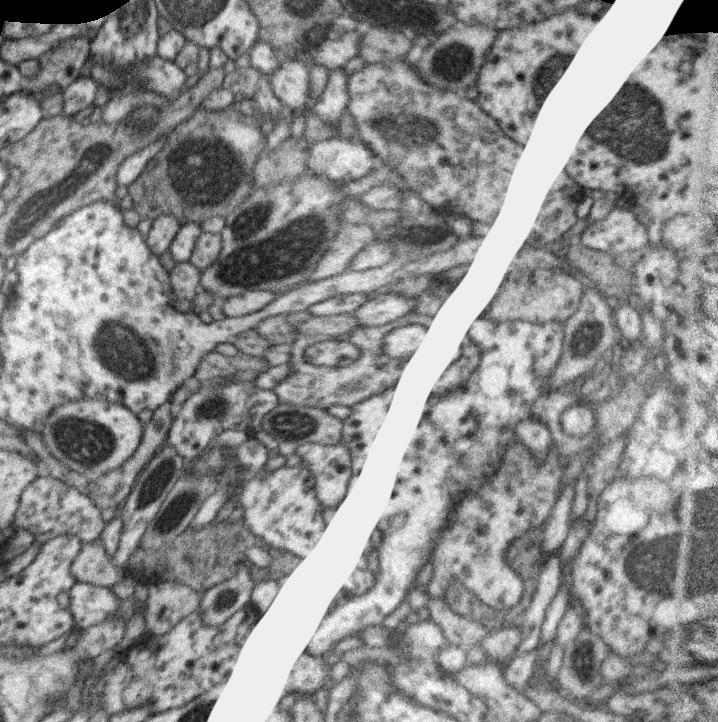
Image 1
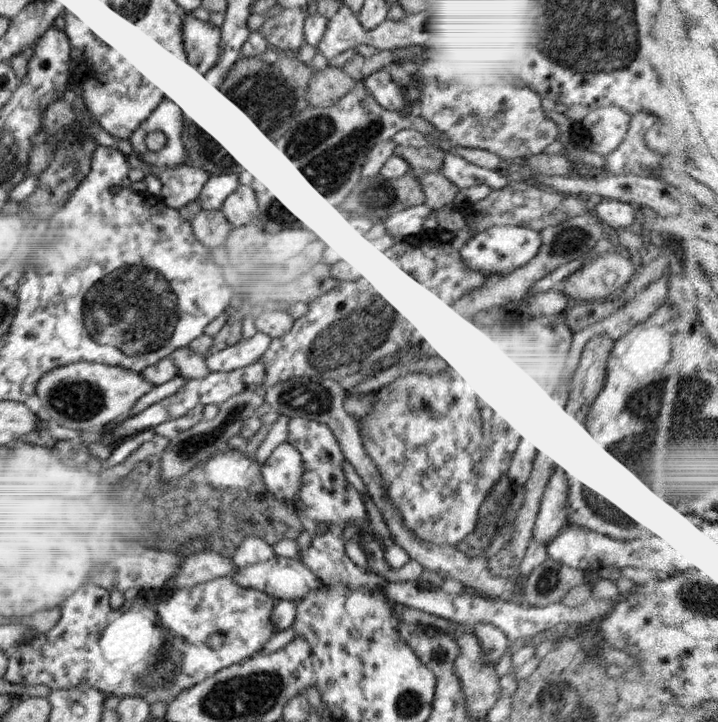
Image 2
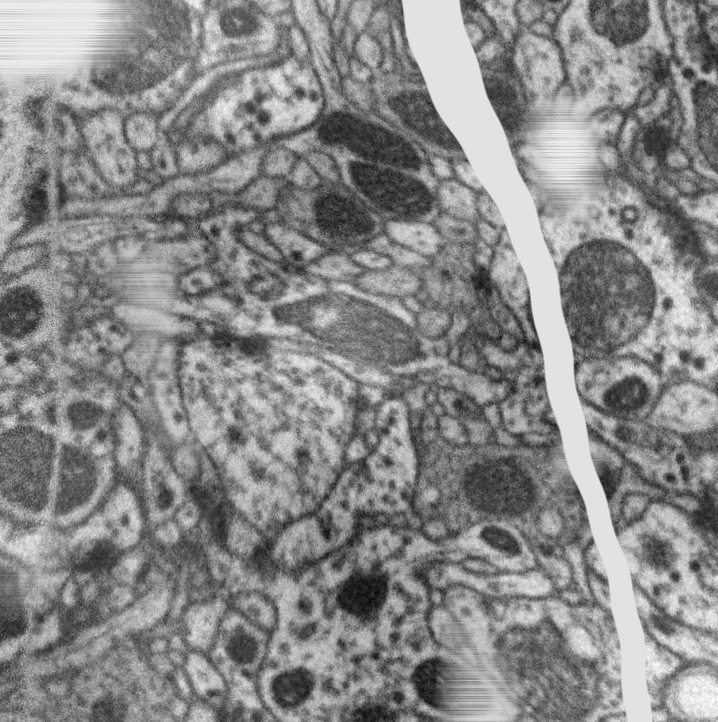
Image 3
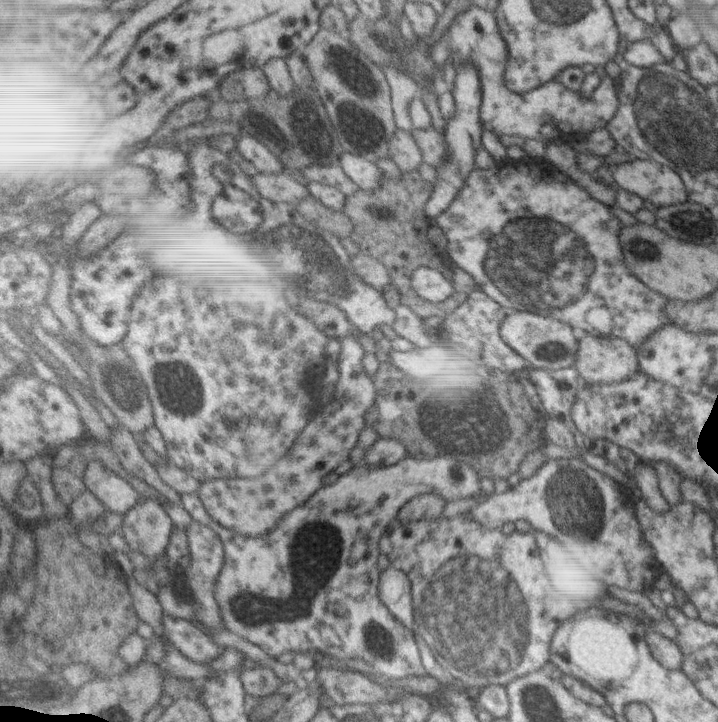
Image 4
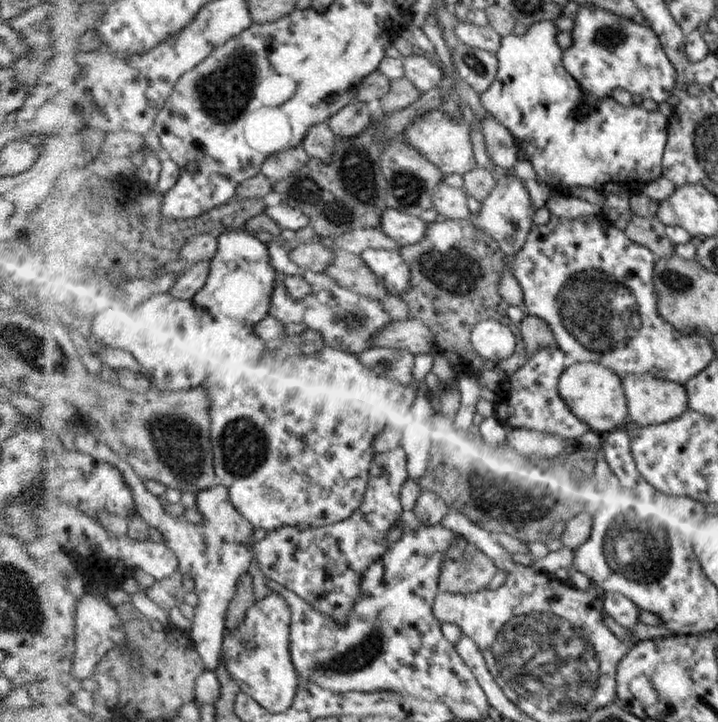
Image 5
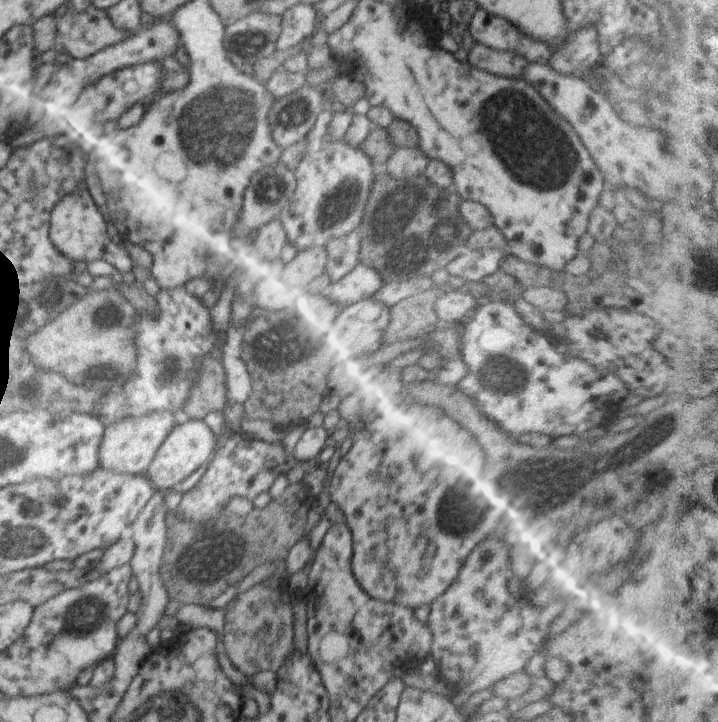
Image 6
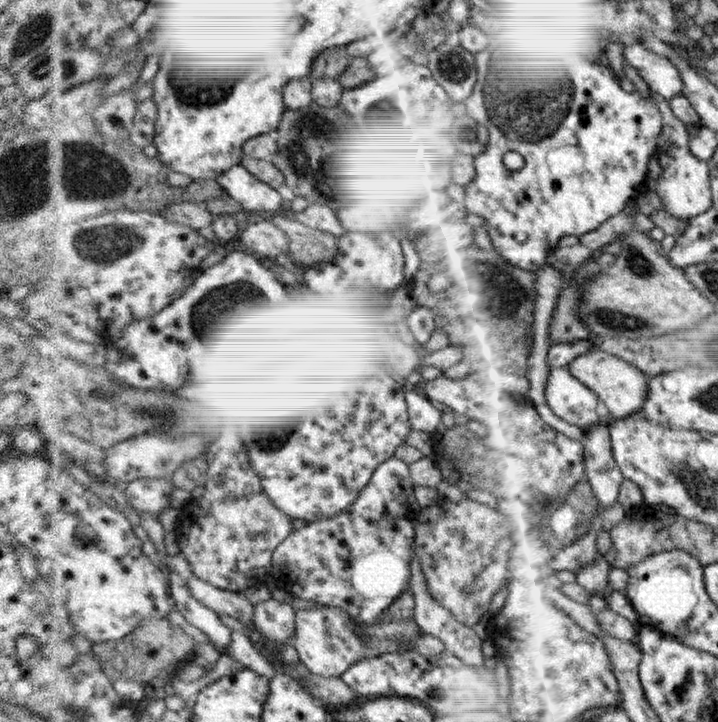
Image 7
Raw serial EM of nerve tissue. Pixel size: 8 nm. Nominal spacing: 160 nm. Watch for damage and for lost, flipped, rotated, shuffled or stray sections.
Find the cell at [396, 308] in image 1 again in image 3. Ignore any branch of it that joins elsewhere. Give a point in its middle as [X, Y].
[299, 251]

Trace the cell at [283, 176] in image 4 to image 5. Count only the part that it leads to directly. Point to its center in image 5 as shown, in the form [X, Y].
[314, 257]

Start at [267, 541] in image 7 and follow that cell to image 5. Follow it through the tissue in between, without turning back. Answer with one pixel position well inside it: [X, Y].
[214, 554]

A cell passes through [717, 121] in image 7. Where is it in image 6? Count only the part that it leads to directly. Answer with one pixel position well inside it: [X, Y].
[148, 44]

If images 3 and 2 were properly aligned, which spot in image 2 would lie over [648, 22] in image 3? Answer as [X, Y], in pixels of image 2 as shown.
[77, 40]

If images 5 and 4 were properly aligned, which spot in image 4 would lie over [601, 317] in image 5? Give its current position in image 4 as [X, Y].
[542, 270]

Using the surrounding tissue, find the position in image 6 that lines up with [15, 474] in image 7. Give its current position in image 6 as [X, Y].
[708, 560]

